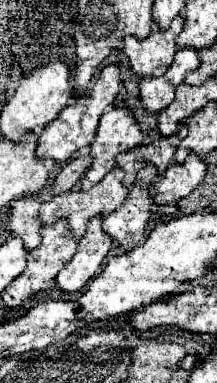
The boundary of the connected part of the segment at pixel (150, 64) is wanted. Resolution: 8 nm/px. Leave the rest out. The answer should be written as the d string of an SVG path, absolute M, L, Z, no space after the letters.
M175 16L167 30L155 30L147 38L127 36L125 54L131 60L131 68L139 76L161 76L171 66L177 44L175 38L183 30L183 16Z

